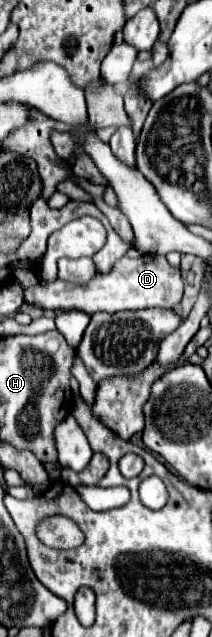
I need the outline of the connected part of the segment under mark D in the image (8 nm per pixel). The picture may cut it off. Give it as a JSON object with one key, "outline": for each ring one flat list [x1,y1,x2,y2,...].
{"outline":[[144,255,144,257,122,257,110,273,94,275,88,285,74,285,62,279,56,281,40,281,34,287,24,291,24,303,34,305,38,309,78,309,88,315,96,311,118,313,124,309,176,309,184,291,184,281,180,277,180,269,172,267,162,255]]}

